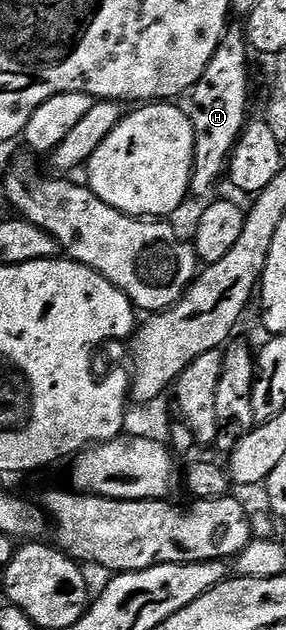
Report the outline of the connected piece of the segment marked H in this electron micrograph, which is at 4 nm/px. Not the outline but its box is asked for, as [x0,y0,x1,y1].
[189,29,249,197]

